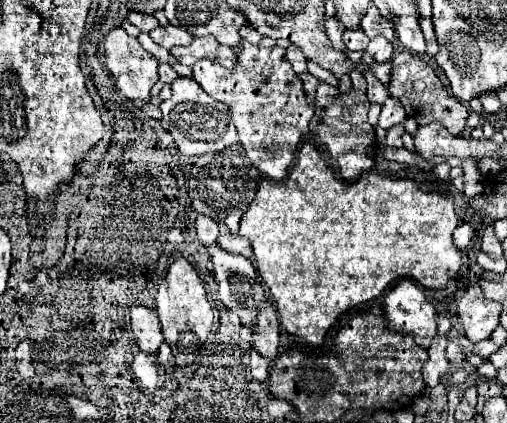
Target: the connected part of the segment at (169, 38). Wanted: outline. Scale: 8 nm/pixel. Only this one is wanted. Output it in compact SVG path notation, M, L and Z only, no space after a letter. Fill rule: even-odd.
M158 26L156 30L150 32L152 40L158 42L162 48L170 50L174 46L188 46L192 42L192 36L186 30L180 30L176 26Z

